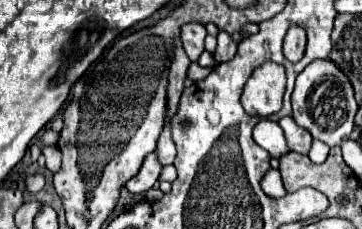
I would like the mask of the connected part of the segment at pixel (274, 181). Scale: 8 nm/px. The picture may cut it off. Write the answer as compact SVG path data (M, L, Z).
M276 169L266 171L266 175L262 177L260 185L262 185L262 191L264 191L266 195L270 195L270 197L284 197L284 195L286 195L286 191L284 191L284 187L282 187L280 173L278 173Z

